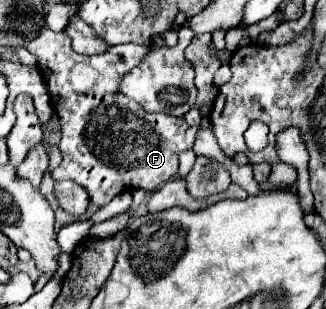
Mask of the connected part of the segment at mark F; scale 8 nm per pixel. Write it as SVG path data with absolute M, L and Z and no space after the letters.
M47 29L27 49L39 59L53 109L61 121L63 137L59 149L63 161L51 173L55 181L75 181L87 191L91 203L103 207L121 191L139 187L155 191L177 175L177 157L181 151L193 147L199 127L187 125L183 117L147 113L137 101L131 101L119 91L121 79L149 53L149 47L125 43L113 45L103 55L79 55L71 49L67 35Z

